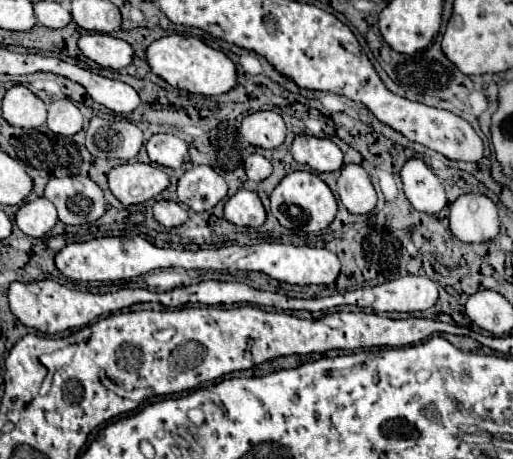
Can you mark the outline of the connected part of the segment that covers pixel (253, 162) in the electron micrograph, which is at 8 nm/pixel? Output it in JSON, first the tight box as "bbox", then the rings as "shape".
{"bbox":[244,153,272,181],"shape":[[[252,153],[246,161],[244,161],[244,169],[246,169],[246,175],[248,179],[252,181],[262,181],[266,179],[270,173],[272,173],[272,165],[266,157],[258,155],[258,153]]]}

